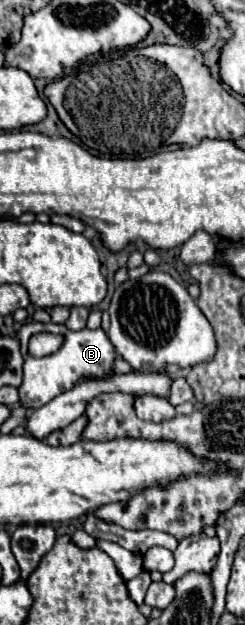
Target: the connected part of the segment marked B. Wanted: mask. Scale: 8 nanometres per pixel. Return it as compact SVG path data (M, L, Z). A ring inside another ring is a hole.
M30 322L24 324L18 332L20 344L22 344L22 356L24 356L24 382L20 386L20 404L26 408L26 416L30 416L32 412L40 406L48 403L56 396L60 396L66 390L72 390L76 384L84 382L84 380L98 380L104 376L110 376L114 372L114 362L118 358L114 344L108 340L108 334L98 328L98 330L80 330L80 332L72 332L68 330L64 324L40 324L40 322ZM36 332L52 332L64 338L64 344L60 346L58 352L54 352L48 358L34 358L28 352L28 342Z

